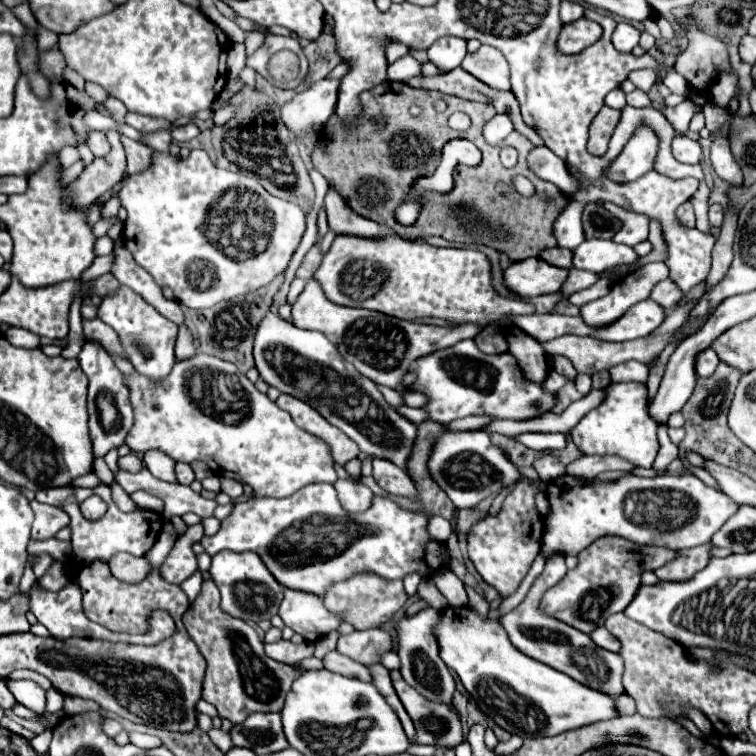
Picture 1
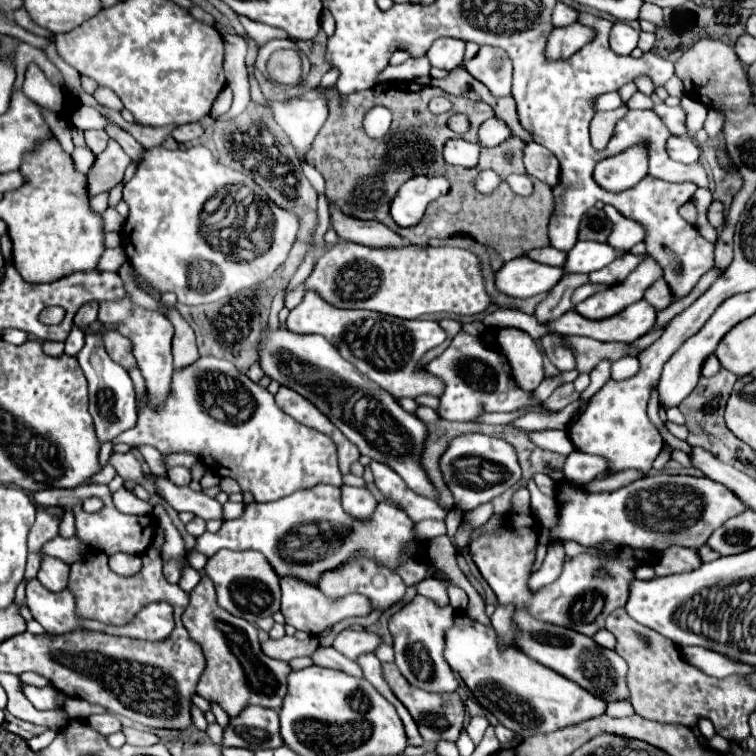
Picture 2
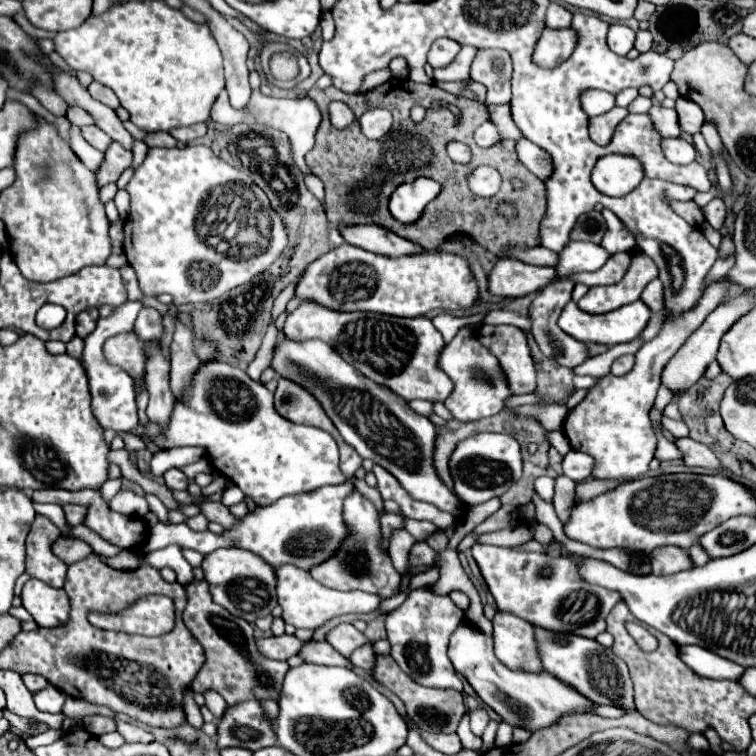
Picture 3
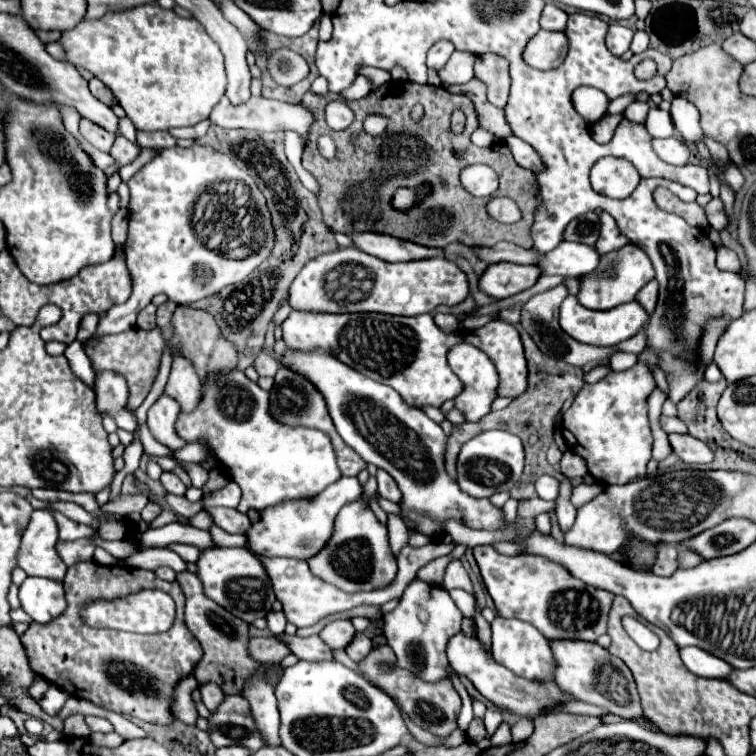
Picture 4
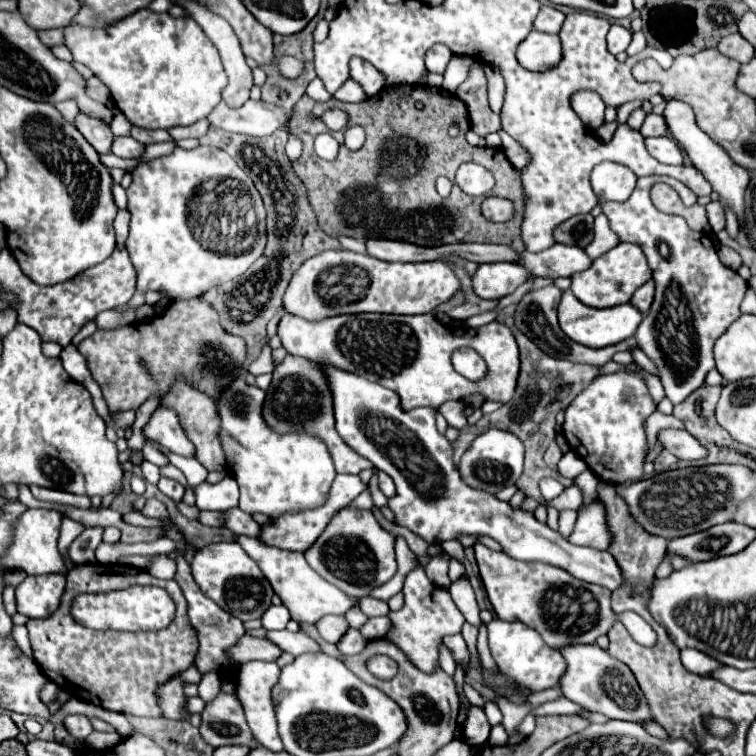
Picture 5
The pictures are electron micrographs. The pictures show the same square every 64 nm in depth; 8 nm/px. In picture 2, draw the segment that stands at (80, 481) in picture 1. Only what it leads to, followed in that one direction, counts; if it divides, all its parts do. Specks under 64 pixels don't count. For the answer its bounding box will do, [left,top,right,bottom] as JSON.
[88,464,117,484]

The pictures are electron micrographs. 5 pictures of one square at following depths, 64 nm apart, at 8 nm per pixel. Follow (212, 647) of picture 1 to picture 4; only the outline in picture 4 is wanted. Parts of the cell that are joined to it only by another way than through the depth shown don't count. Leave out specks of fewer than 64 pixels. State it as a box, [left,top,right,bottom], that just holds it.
[176,570,260,694]

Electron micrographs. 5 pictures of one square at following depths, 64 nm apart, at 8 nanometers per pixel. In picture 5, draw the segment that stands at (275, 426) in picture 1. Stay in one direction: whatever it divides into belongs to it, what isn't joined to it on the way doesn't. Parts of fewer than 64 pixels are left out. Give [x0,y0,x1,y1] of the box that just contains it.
[218,378,336,518]

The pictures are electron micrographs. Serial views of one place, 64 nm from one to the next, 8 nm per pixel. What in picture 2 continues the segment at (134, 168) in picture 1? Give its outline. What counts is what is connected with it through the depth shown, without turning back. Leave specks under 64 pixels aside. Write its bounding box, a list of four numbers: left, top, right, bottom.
[106,120,144,160]

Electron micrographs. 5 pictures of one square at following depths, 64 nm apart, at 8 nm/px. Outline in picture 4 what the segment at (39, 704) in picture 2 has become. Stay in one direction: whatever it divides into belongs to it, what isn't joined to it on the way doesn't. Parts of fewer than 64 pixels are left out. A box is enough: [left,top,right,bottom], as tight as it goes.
[40,686,69,716]

